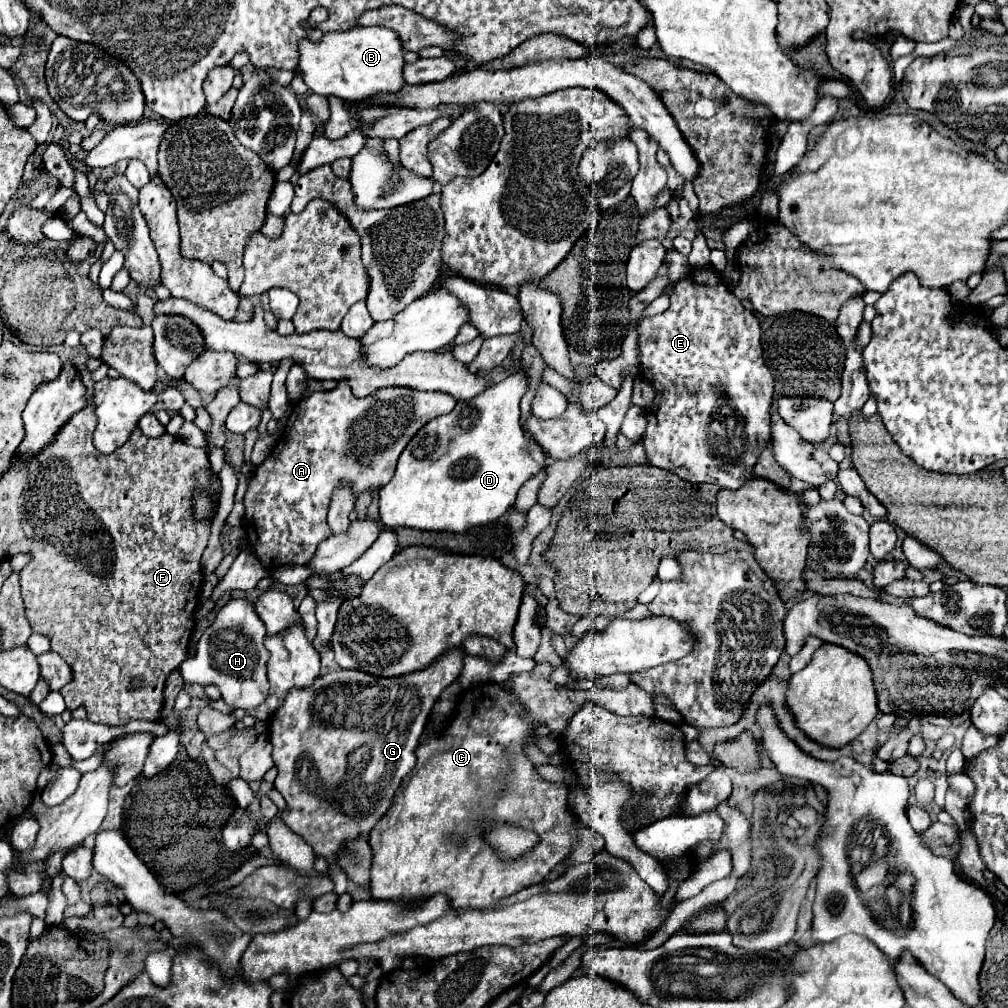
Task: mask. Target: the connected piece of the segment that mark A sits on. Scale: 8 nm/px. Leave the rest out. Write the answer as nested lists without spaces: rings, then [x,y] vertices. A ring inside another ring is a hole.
[[[337,380],[337,386],[333,390],[313,392],[307,398],[299,400],[289,418],[285,434],[275,442],[271,454],[255,468],[249,490],[245,494],[243,530],[251,550],[265,566],[265,570],[273,572],[271,568],[277,566],[307,564],[317,546],[331,536],[327,510],[333,492],[341,486],[341,480],[349,482],[355,498],[359,498],[367,490],[375,490],[381,484],[387,484],[395,472],[397,458],[401,456],[409,440],[419,432],[419,428],[423,428],[429,420],[451,412],[455,404],[455,398],[445,392],[417,392],[397,386],[373,392],[373,396],[357,398],[353,396],[347,380]]]

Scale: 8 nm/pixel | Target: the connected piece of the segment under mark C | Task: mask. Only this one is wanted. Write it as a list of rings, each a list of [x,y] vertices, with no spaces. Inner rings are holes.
[[[539,662],[531,672],[513,674],[507,684],[487,682],[477,690],[465,692],[453,720],[447,722],[441,734],[419,744],[415,768],[405,776],[395,792],[391,808],[369,834],[369,846],[373,850],[369,888],[373,898],[409,902],[443,892],[455,906],[491,908],[499,898],[539,884],[551,868],[565,860],[579,844],[579,832],[587,828],[587,824],[573,816],[567,804],[567,786],[541,778],[525,754],[525,746],[531,744],[533,738],[541,738],[535,734],[539,724],[549,728],[547,738],[559,740],[575,712],[591,700],[589,690],[571,690],[551,682],[553,668],[551,662]],[[497,824],[531,830],[539,836],[539,842],[519,858],[501,860],[497,850],[485,840],[485,832]],[[455,836],[461,838],[461,844],[453,840]]]

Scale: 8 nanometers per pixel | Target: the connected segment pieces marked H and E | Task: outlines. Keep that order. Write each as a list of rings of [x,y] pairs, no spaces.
[[[233,598],[229,600],[215,616],[211,626],[199,638],[199,648],[195,660],[183,662],[177,670],[185,682],[199,682],[203,686],[217,684],[221,696],[227,706],[233,710],[253,710],[257,708],[267,692],[267,660],[269,650],[265,648],[265,624],[257,616],[253,608],[253,600],[249,598]]]
[[[717,268],[693,270],[675,284],[671,306],[663,314],[641,320],[639,352],[643,376],[657,392],[653,408],[647,410],[655,424],[647,424],[643,436],[649,462],[695,484],[711,482],[719,488],[739,488],[753,478],[753,464],[771,438],[769,406],[775,398],[775,382],[763,362],[759,320],[743,308]]]

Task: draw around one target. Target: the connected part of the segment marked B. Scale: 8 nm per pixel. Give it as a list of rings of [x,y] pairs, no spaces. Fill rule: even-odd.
[[[357,26],[347,32],[327,32],[319,44],[303,40],[299,44],[299,66],[305,84],[321,96],[337,96],[345,102],[359,102],[373,96],[399,92],[403,82],[403,46],[397,32],[389,28]]]

